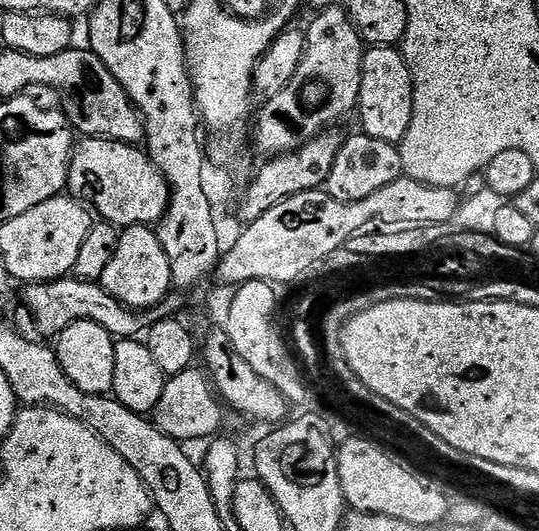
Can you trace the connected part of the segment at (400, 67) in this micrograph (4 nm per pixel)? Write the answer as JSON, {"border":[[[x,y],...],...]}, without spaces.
{"border":[[[377,45],[365,52],[358,117],[359,113],[359,128],[374,139],[399,146],[407,138],[410,119],[416,115],[416,83],[410,75],[408,58],[399,48]]]}

